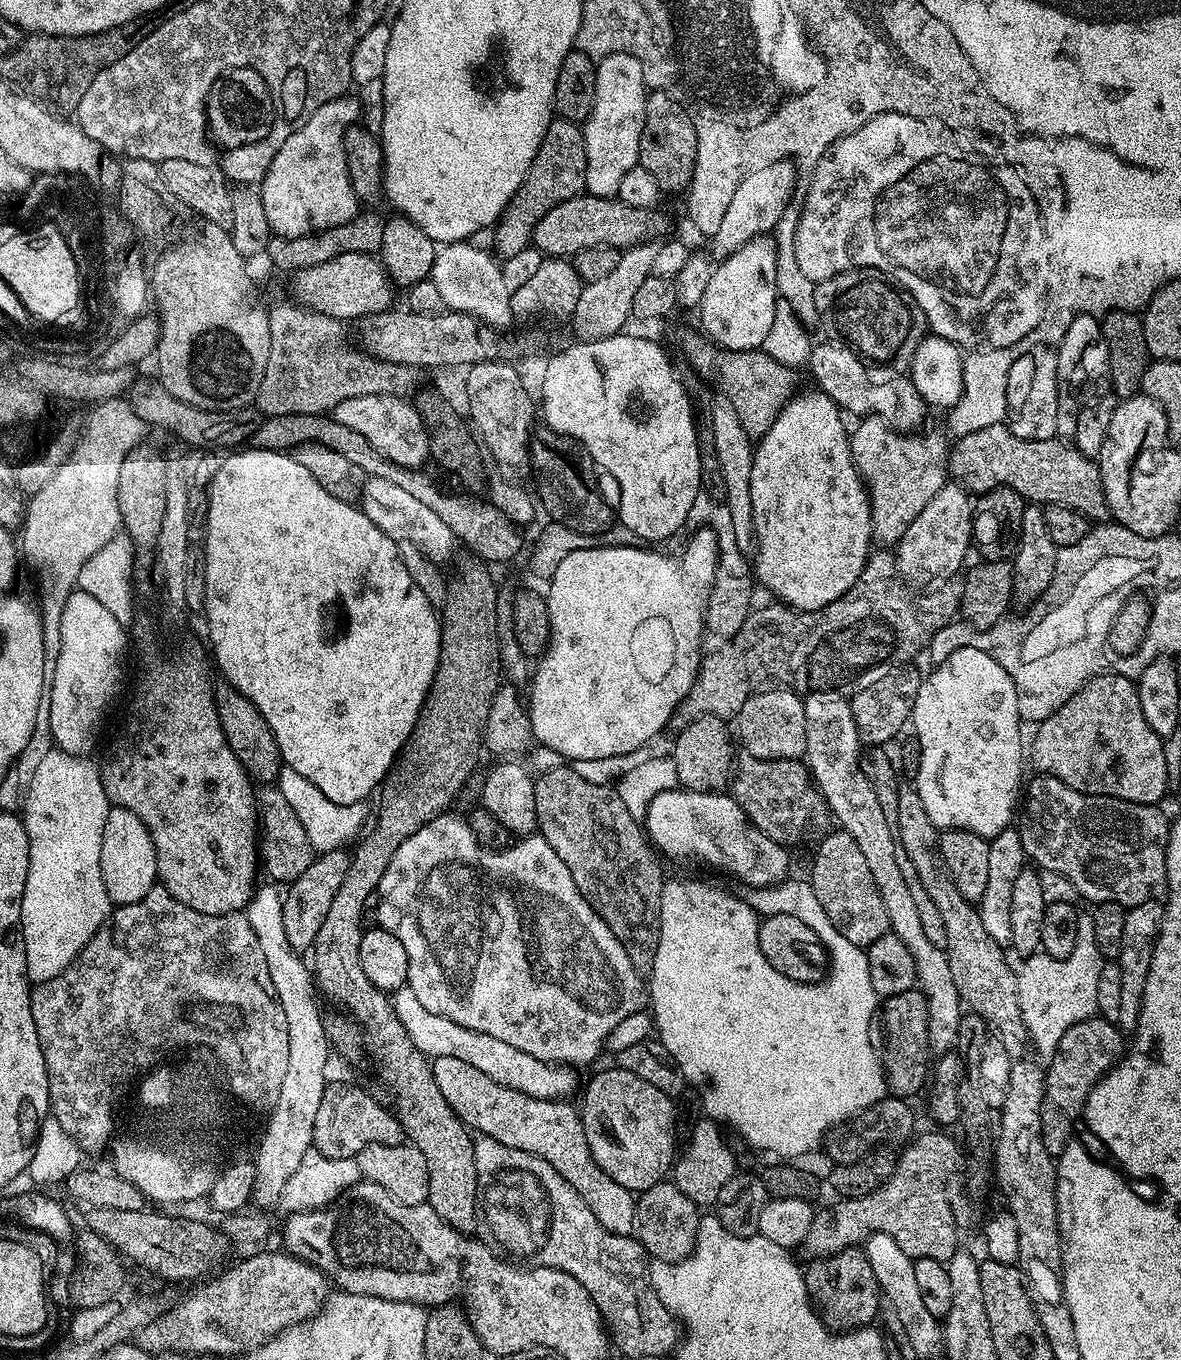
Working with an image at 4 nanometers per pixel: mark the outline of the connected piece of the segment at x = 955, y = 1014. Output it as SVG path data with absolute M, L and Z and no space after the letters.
M836 690L809 691L807 695L803 697L806 714L806 767L824 798L827 811L836 815L839 827L848 832L850 838L858 842L862 854L866 854L874 886L878 886L878 894L882 894L882 906L886 906L889 929L895 936L902 938L906 950L910 950L914 958L916 983L924 993L928 1007L929 1049L933 1053L944 1052L952 1043L959 1041L959 1022L962 1017L962 1001L958 986L954 986L954 974L950 974L948 953L926 938L914 897L906 886L906 878L902 878L898 858L894 858L897 833L890 822L886 822L882 802L878 802L878 794L864 770L860 735L849 697L840 696L844 694Z

